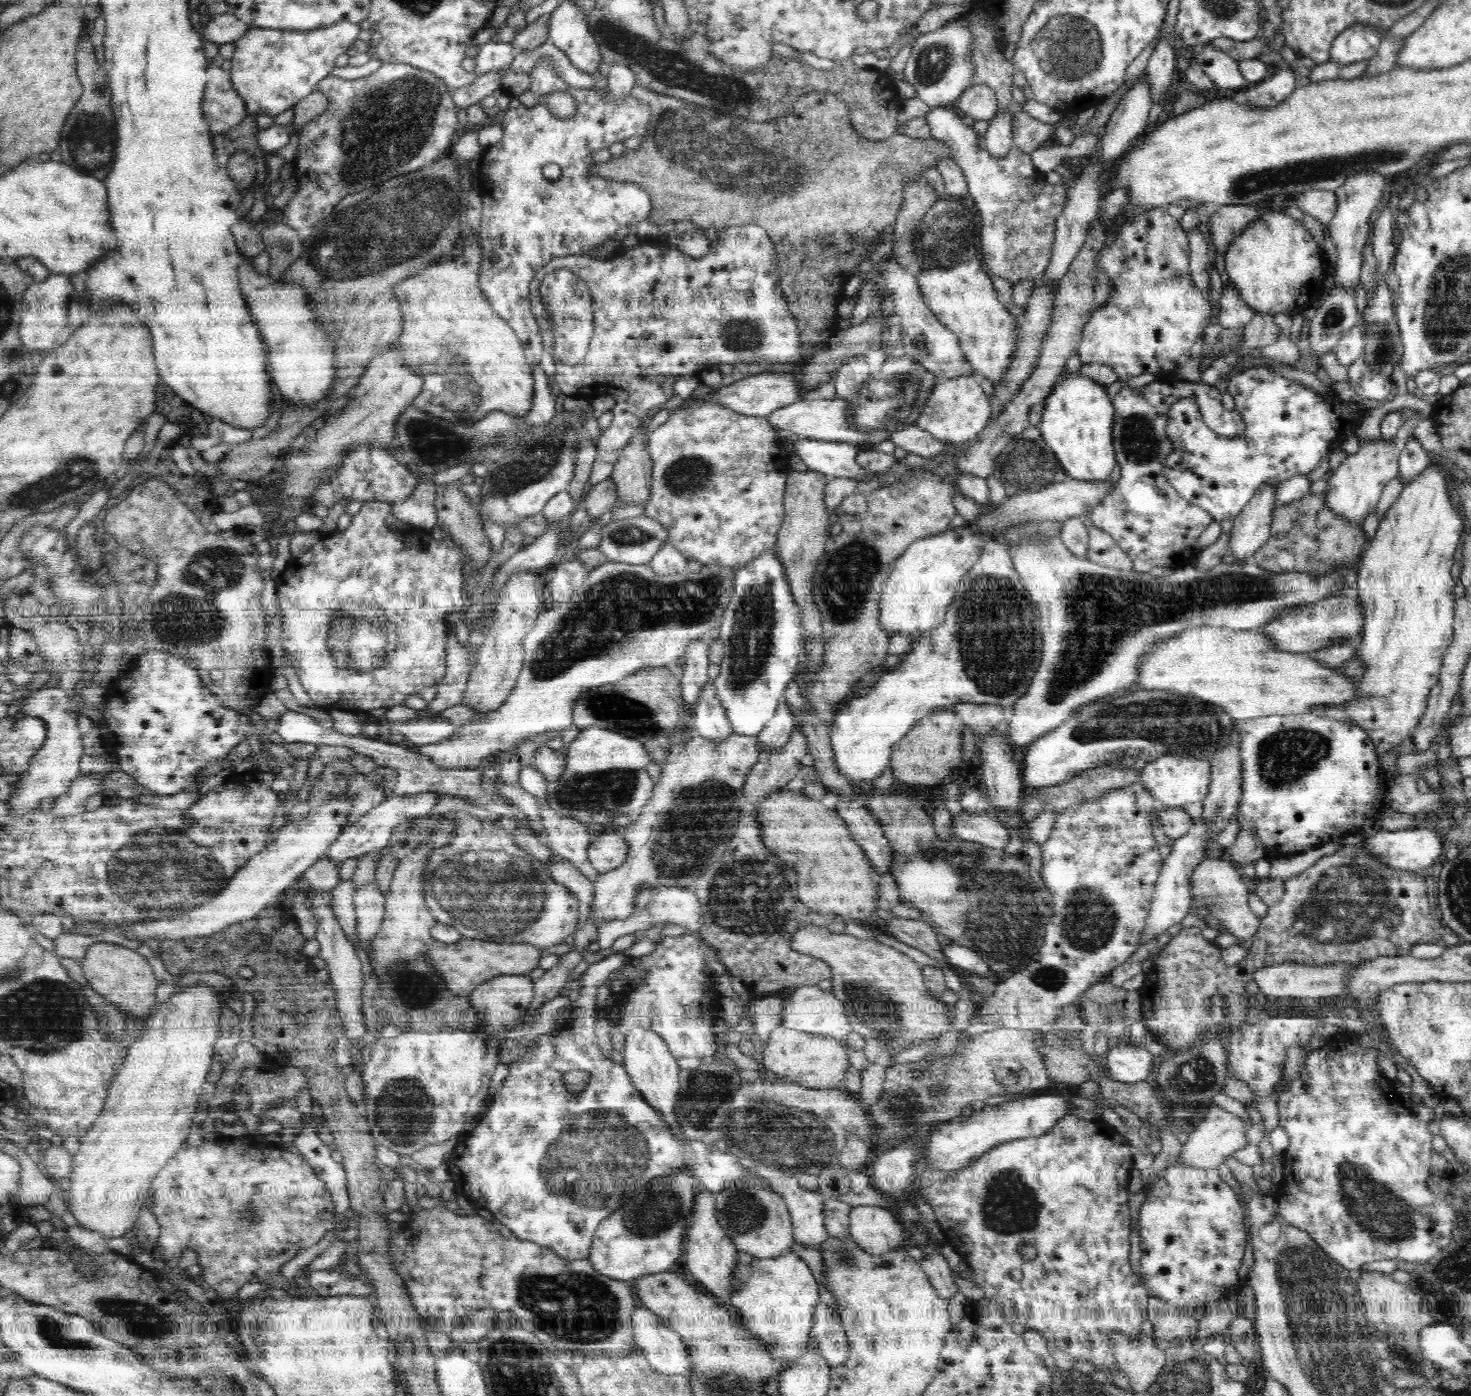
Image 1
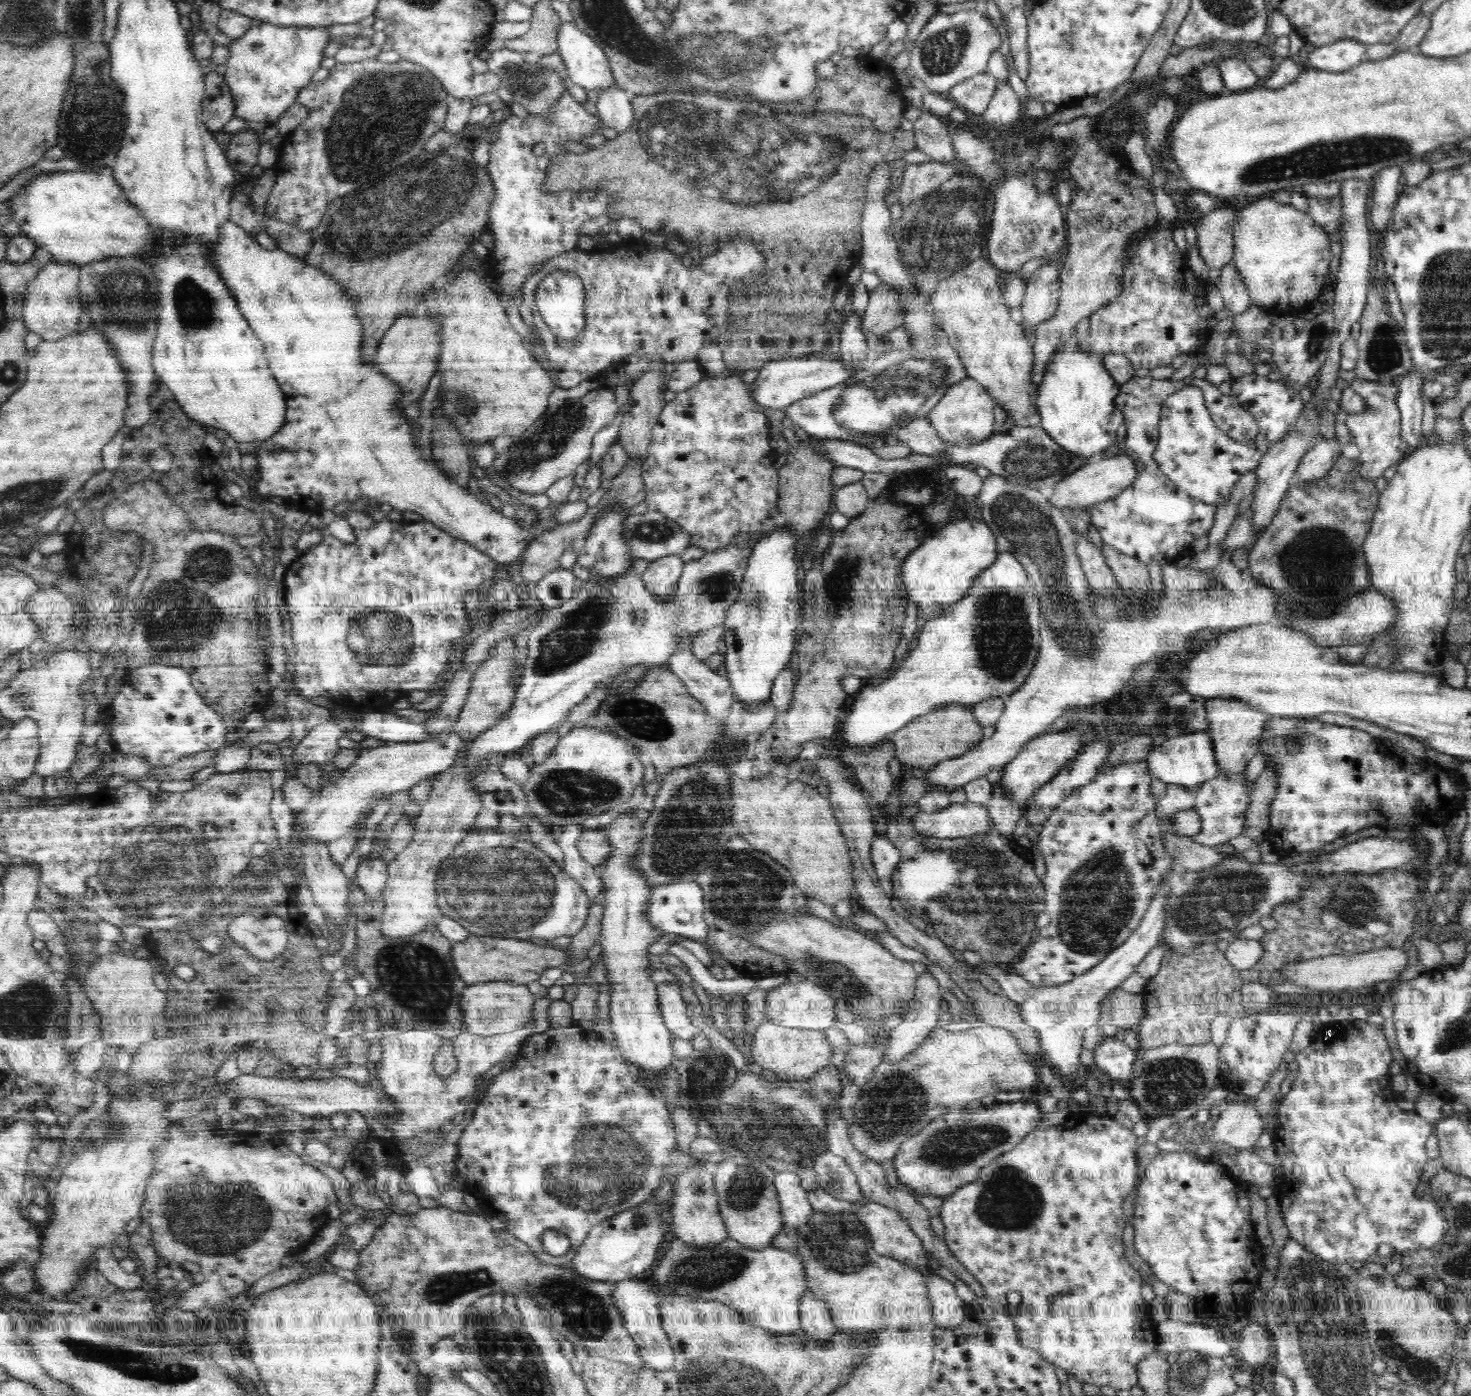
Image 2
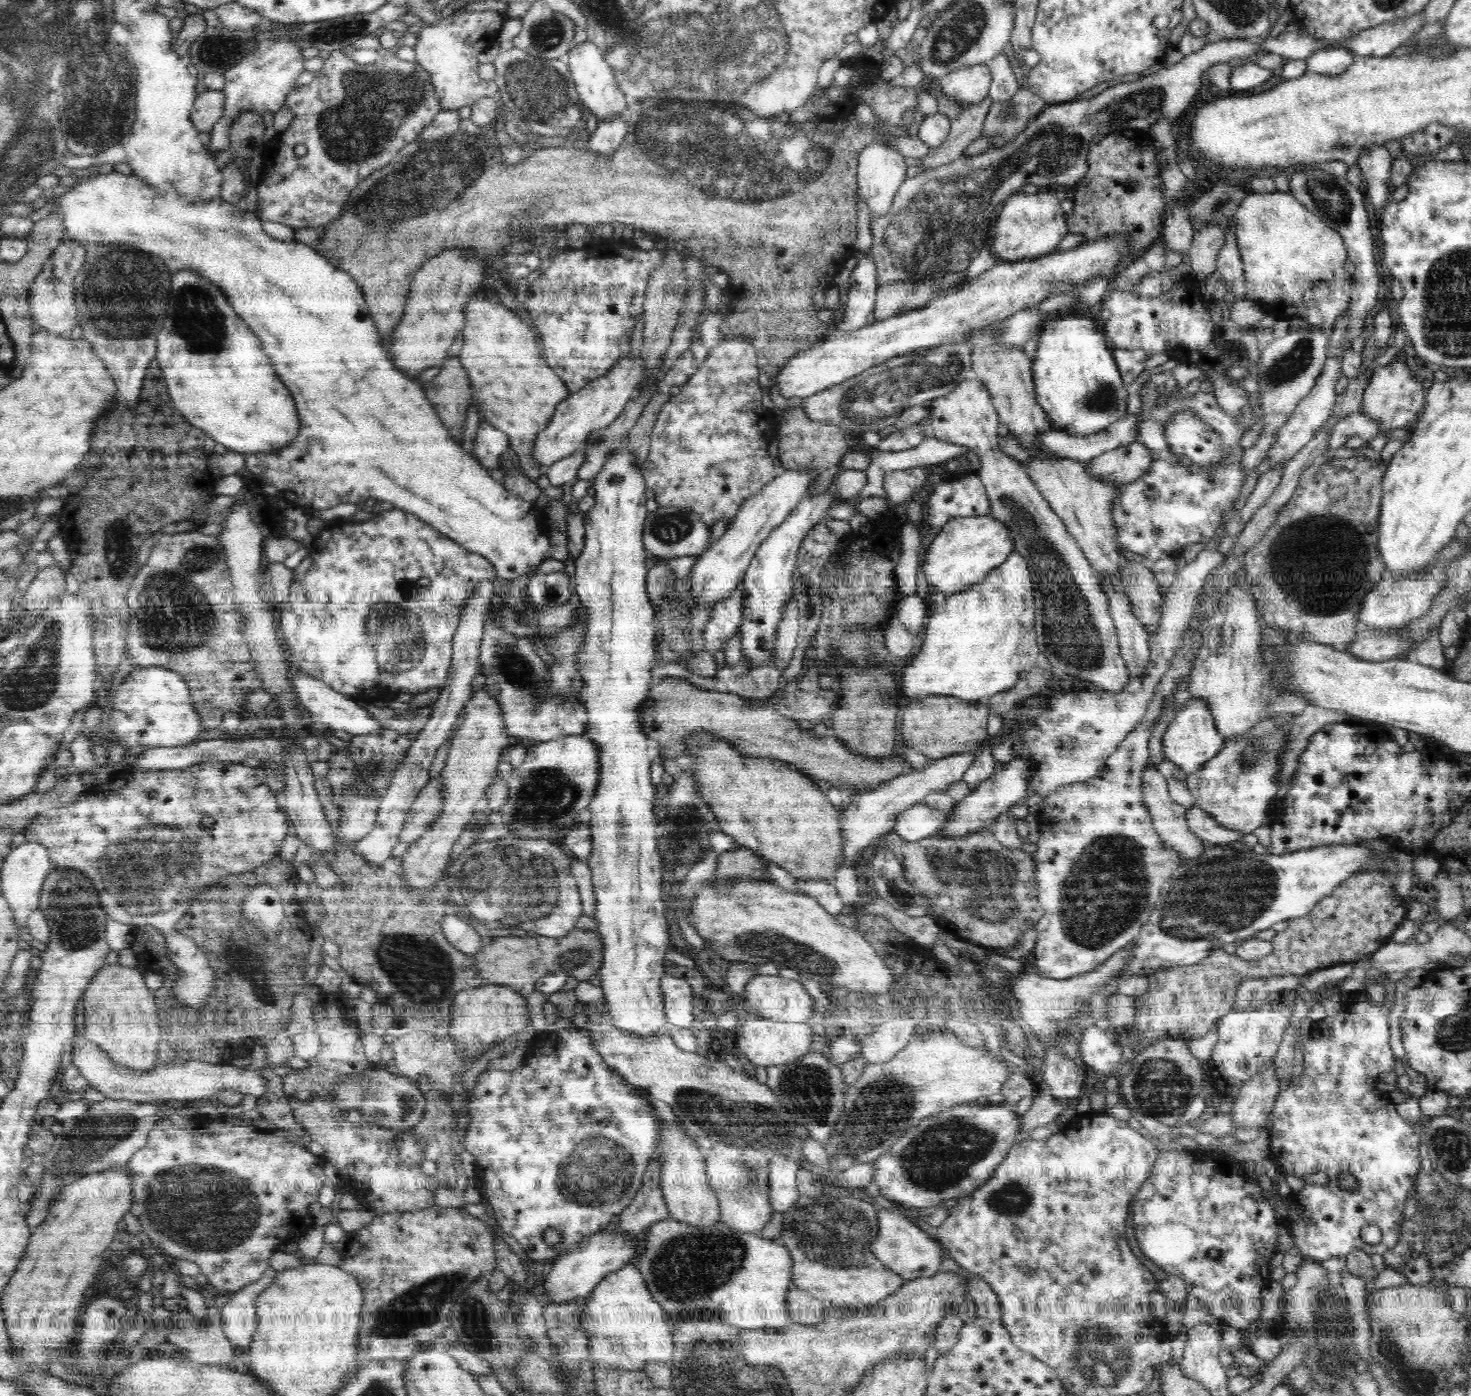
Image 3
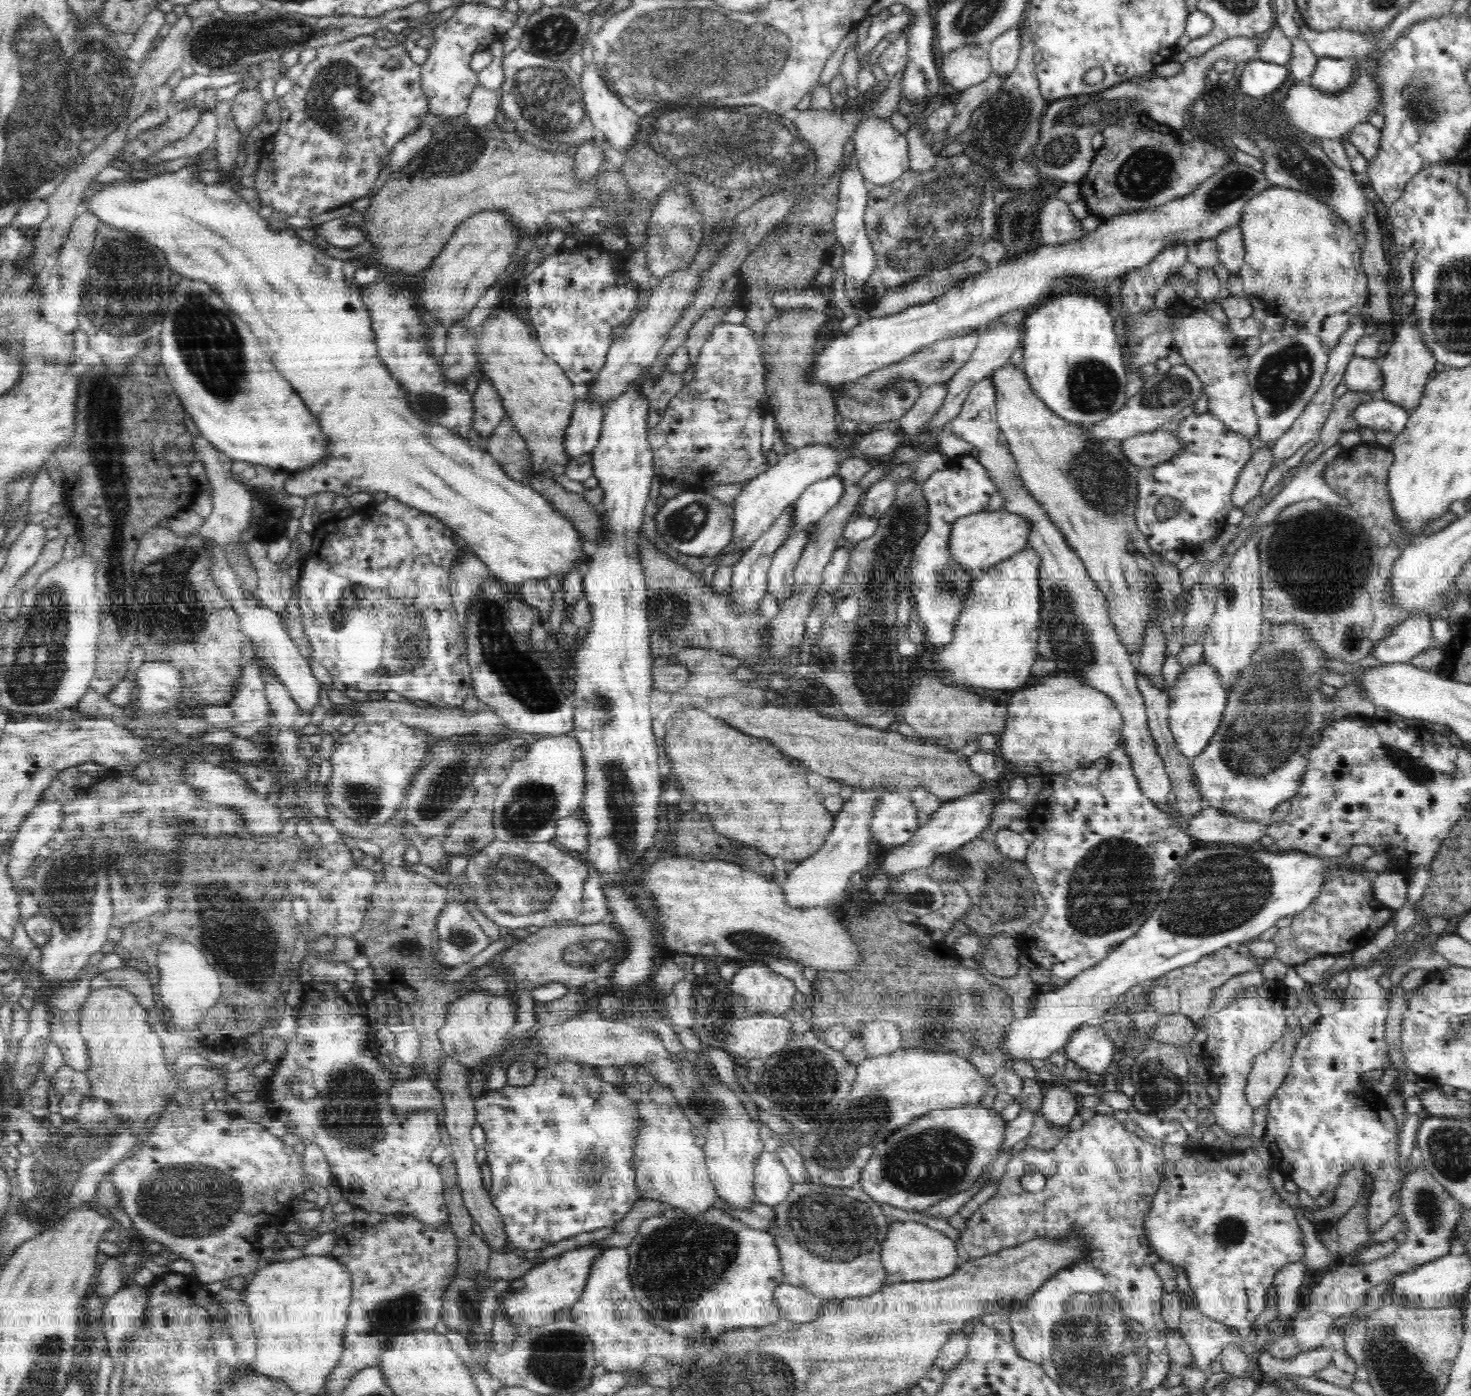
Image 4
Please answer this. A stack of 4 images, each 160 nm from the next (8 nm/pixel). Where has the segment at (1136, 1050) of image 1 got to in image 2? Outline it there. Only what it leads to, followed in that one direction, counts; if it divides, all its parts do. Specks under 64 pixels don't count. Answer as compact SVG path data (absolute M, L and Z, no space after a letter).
M1104 1037L1094 1049L1094 1066L1111 1079L1127 1083L1134 1078L1132 1066L1138 1054L1139 1051L1126 1046L1121 1038Z

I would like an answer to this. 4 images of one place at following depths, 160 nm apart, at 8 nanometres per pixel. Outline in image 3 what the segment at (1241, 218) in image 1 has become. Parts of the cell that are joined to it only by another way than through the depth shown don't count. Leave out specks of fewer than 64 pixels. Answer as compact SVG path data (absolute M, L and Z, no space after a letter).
M1202 226L1195 230L1188 253L1197 277L1203 278L1216 270L1220 250L1226 240L1224 234L1225 228L1220 226Z

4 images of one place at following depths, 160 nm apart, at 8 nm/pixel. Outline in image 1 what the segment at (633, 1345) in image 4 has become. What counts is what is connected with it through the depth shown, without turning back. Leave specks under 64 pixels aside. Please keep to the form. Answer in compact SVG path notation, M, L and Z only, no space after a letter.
M645 1306L634 1308L632 1324L635 1346L637 1346L650 1366L662 1374L680 1374L688 1378L692 1374L692 1361L688 1347L678 1333L658 1322L658 1315Z

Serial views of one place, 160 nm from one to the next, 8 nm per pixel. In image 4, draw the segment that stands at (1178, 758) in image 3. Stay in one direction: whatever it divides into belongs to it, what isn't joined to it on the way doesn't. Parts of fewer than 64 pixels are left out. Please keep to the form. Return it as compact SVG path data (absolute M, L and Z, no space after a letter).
M1201 652L1192 653L1197 656L1197 663L1189 669L1182 668L1178 680L1168 691L1169 694L1169 727L1178 752L1186 758L1202 754L1210 744L1210 738L1216 734L1227 706L1228 690L1220 684L1218 673L1207 662L1203 662Z

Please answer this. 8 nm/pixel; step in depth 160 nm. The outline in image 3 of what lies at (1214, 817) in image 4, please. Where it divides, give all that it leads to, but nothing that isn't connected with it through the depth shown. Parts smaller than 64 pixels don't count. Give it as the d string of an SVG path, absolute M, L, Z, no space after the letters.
M1190 807L1187 809L1185 817L1189 829L1198 836L1198 838L1202 839L1204 844L1228 844L1241 840L1242 835L1246 834L1246 832L1230 830L1225 826L1220 826L1213 816L1204 812L1200 807Z

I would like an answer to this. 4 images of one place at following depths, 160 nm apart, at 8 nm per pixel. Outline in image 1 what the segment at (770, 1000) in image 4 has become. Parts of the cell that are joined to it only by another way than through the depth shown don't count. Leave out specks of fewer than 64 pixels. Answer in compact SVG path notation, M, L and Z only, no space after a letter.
M817 985L800 987L783 1001L782 1024L789 1029L831 1037L842 1042L846 1042L853 1031L845 1013L844 1002L836 998L834 993L824 991Z

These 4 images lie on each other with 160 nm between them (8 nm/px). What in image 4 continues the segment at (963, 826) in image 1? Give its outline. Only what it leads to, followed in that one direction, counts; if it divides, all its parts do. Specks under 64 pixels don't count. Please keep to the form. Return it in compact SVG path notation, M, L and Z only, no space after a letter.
M882 792L870 820L872 838L883 848L906 844L920 828L918 809L906 794Z

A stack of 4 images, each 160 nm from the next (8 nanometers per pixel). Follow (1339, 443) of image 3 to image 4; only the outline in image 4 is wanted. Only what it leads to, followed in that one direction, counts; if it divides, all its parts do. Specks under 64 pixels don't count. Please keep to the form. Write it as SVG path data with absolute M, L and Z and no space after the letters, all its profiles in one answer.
M1376 397L1374 401L1366 402L1352 411L1354 422L1361 428L1369 428L1378 433L1388 431L1398 435L1409 422L1412 410L1406 410L1394 402Z

